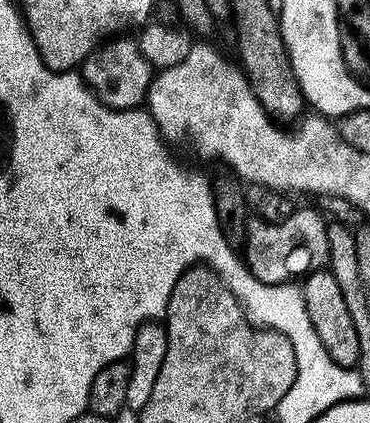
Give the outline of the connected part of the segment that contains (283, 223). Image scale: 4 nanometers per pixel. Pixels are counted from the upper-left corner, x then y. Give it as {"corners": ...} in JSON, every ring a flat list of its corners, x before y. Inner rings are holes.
{"corners":[[300,207,291,216,282,217,279,223,255,222,257,224,248,230,245,263,261,282,285,284,306,277,326,265,328,221,312,208]]}

